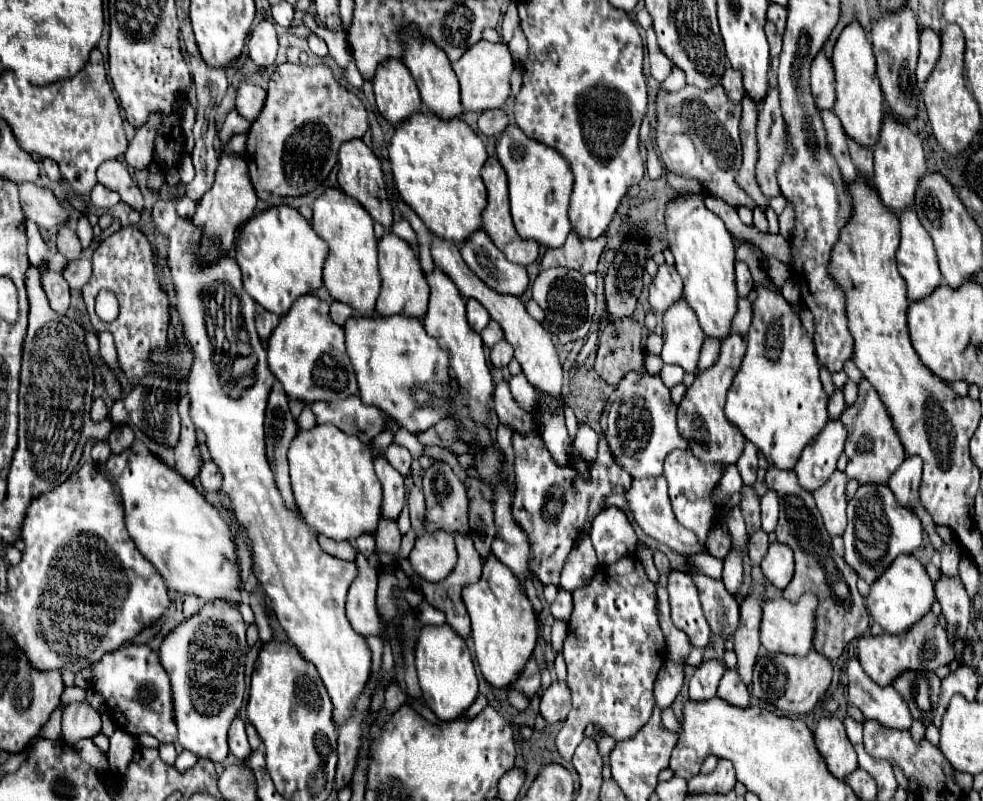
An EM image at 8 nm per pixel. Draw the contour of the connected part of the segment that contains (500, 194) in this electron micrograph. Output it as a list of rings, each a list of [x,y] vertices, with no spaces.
[[[489,155],[483,169],[481,169],[481,177],[483,183],[487,187],[487,207],[481,213],[481,223],[485,233],[491,237],[491,241],[495,243],[497,249],[501,249],[505,253],[505,257],[511,263],[519,263],[519,265],[531,265],[537,257],[539,257],[539,243],[535,243],[533,239],[521,239],[513,227],[511,221],[511,213],[509,213],[509,195],[507,195],[507,175],[503,171],[503,167],[499,165],[499,161],[495,159],[495,155]]]

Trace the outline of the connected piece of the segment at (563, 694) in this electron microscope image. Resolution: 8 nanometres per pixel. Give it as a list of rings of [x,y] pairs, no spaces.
[[[553,681],[541,699],[541,715],[547,723],[563,723],[571,711],[571,693],[565,681]]]

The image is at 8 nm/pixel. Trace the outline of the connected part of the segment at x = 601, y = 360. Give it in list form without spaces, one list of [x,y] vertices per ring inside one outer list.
[[[633,317],[623,321],[605,321],[599,337],[595,371],[607,383],[617,385],[625,373],[637,371],[641,365],[641,325]]]

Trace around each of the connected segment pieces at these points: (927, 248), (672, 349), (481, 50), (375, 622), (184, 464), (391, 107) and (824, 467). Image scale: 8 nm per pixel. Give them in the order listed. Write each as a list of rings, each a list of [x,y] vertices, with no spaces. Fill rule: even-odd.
[[[913,207],[907,209],[907,213],[903,213],[903,217],[899,217],[899,219],[901,219],[901,243],[897,249],[897,267],[907,283],[909,299],[919,301],[919,299],[927,297],[937,285],[941,285],[943,277],[941,277],[939,265],[937,265],[933,241],[931,241],[929,233],[923,229],[923,225],[919,223],[915,209]]]
[[[683,297],[663,313],[663,339],[665,345],[661,359],[665,363],[681,365],[687,373],[697,369],[703,329],[699,329],[695,311],[687,305],[687,301],[683,301]]]
[[[479,41],[473,45],[459,61],[453,63],[453,71],[459,79],[461,85],[461,105],[465,111],[487,111],[487,109],[497,109],[503,107],[511,95],[511,73],[513,73],[513,57],[503,41],[499,43],[489,43],[489,41]]]
[[[357,553],[357,567],[359,575],[349,587],[347,595],[347,619],[357,633],[383,637],[381,617],[375,605],[375,591],[377,591],[377,571],[367,565],[367,557]]]
[[[181,397],[179,399],[179,417],[181,417],[181,435],[179,443],[175,445],[175,469],[193,481],[193,477],[199,473],[201,467],[201,457],[197,449],[197,437],[195,437],[195,427],[189,417],[189,399]]]
[[[387,59],[377,67],[373,89],[379,113],[393,125],[421,109],[415,79],[399,59]]]
[[[829,419],[827,427],[823,427],[821,433],[813,439],[813,445],[807,445],[803,449],[803,453],[801,453],[801,457],[799,457],[797,465],[795,465],[795,473],[799,477],[801,487],[805,487],[807,491],[815,491],[829,479],[829,475],[837,469],[837,459],[843,453],[845,439],[847,439],[845,425],[839,419]]]

